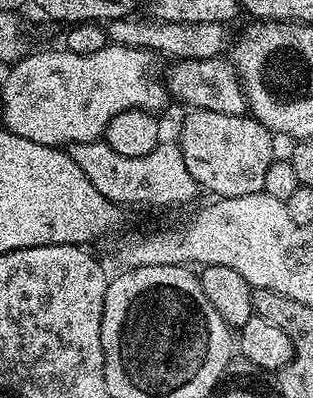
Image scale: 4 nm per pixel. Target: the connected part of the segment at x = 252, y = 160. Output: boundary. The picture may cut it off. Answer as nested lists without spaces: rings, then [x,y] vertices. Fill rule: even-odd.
[[[198,109],[181,125],[179,144],[187,171],[197,180],[198,186],[214,198],[255,195],[265,188],[267,167],[275,160],[274,134],[251,115],[219,115],[219,111]]]

